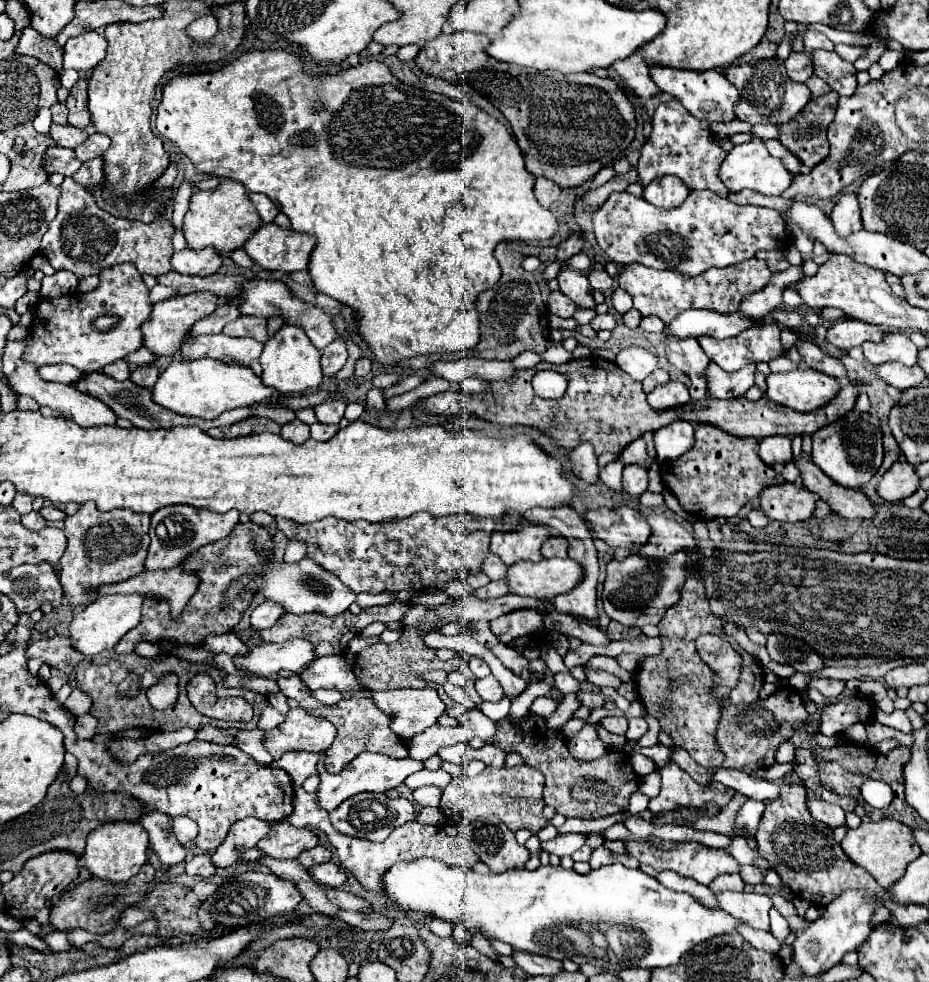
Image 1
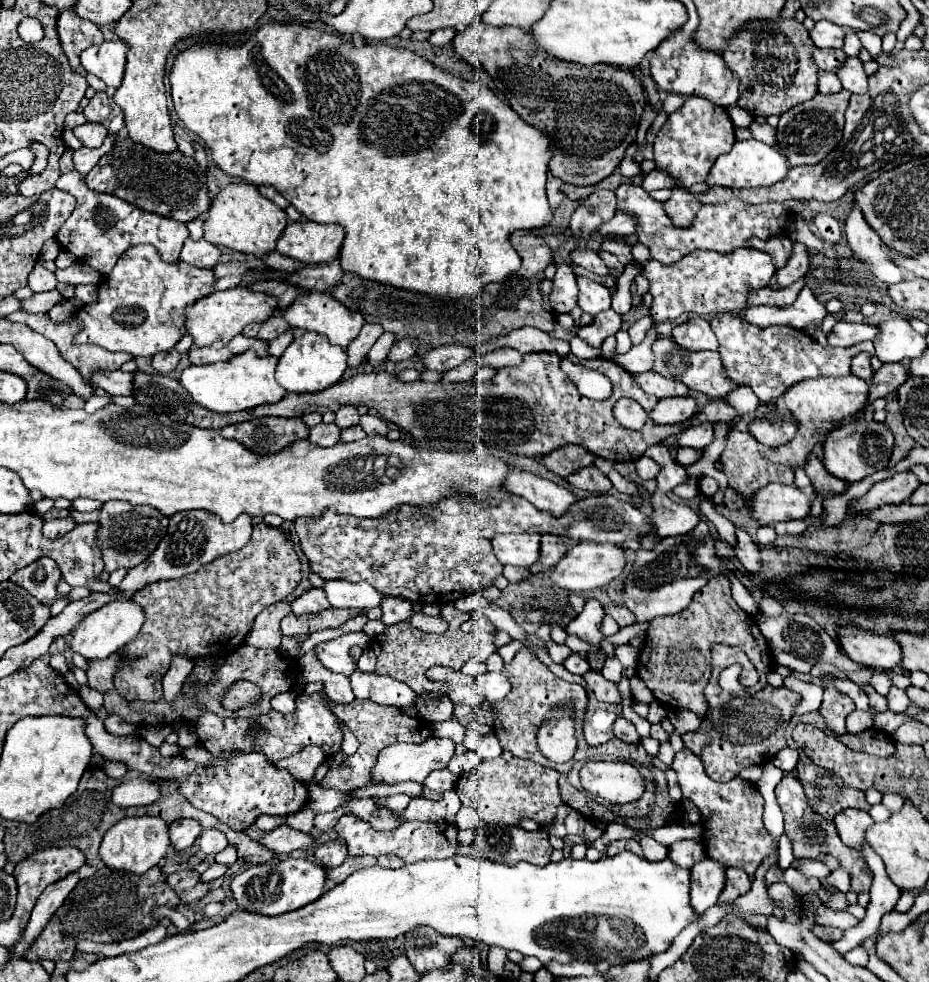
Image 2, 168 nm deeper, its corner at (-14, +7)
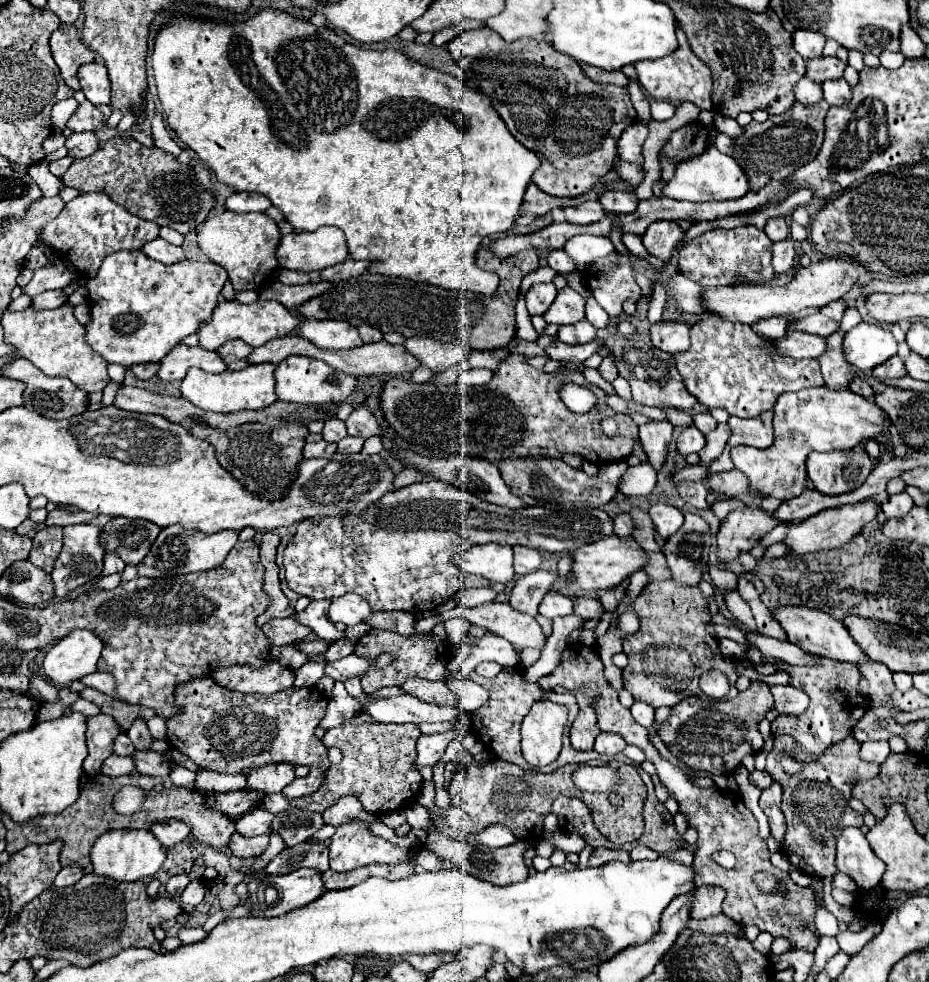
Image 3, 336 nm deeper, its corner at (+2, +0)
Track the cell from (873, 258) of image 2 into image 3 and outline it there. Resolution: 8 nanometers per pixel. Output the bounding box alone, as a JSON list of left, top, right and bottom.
[702,256,860,324]

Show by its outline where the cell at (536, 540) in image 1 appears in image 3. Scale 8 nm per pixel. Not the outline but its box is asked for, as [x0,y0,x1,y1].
[454,542,514,584]

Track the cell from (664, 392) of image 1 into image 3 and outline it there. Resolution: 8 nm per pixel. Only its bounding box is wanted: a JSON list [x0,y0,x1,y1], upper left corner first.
[640,420,674,470]

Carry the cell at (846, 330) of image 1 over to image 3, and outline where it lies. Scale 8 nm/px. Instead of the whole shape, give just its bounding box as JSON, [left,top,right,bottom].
[774,332,826,360]

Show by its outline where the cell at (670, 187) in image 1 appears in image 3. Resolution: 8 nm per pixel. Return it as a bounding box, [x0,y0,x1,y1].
[642,220,684,262]

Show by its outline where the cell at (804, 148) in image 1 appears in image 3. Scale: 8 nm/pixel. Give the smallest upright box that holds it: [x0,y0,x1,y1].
[732,100,830,190]

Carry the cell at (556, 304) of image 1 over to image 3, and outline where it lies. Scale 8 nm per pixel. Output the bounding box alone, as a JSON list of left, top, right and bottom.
[526,282,556,316]

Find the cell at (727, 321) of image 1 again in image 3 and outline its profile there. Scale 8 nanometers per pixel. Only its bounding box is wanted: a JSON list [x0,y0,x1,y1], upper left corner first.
[788,314,840,336]

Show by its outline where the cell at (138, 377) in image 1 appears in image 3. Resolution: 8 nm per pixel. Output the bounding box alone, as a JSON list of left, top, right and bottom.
[132,364,160,380]

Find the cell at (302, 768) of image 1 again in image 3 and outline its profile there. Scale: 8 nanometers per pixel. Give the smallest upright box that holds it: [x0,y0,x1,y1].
[246,764,296,792]

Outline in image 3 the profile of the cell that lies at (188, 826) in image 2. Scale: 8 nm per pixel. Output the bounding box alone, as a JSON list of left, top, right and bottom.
[152,822,190,848]

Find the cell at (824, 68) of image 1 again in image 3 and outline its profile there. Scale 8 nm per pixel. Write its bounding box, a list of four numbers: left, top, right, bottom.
[822,78,852,106]

